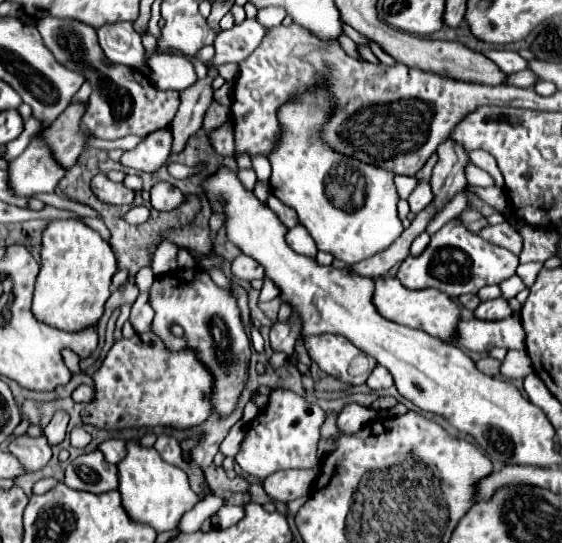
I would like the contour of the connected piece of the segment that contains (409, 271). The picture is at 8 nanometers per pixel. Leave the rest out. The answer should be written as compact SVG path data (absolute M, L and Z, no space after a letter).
M451 220L431 236L429 246L419 256L407 256L401 262L397 270L397 278L411 290L437 288L449 294L451 298L457 298L459 294L467 294L467 292L477 294L483 286L489 284L501 284L503 280L515 274L517 264L519 258L513 252L489 244L477 234L465 230L459 222Z

